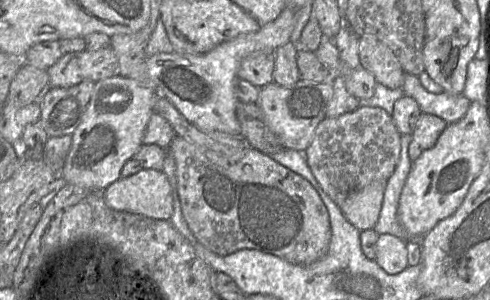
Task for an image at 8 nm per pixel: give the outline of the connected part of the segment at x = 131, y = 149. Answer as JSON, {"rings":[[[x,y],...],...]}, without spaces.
{"rings":[[[113,76],[95,82],[87,109],[80,124],[72,133],[72,145],[63,166],[63,177],[67,184],[104,191],[110,184],[121,178],[121,171],[126,161],[142,146],[144,133],[151,115],[154,113],[154,97],[152,89],[142,86],[133,79]]]}

